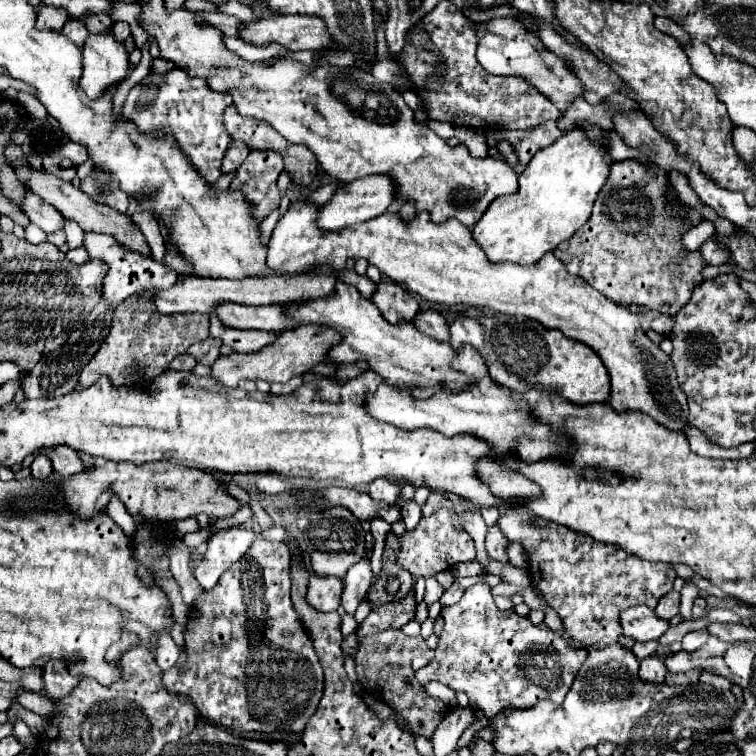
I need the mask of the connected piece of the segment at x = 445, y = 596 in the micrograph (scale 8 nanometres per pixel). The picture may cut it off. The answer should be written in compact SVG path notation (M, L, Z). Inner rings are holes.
M455 582L449 590L445 590L445 592L441 594L439 604L441 604L441 606L451 606L451 604L455 604L455 602L461 598L461 594L463 594L463 588Z

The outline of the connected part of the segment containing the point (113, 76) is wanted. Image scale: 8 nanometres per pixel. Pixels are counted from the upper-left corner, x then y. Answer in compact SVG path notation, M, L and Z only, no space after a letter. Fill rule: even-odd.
M111 32L89 34L83 46L83 76L79 86L89 100L99 100L107 88L119 84L129 74L129 58L123 44Z

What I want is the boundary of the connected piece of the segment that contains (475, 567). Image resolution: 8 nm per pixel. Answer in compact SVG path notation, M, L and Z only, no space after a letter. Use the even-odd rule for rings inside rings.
M477 560L473 562L465 562L465 564L457 564L455 568L452 568L451 573L453 577L470 577L481 576L481 574L487 574L485 566L481 566Z

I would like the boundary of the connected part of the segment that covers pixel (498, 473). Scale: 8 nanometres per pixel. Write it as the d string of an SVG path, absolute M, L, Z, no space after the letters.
M489 458L477 460L477 472L483 482L489 484L491 492L503 498L533 498L539 496L539 486L525 480L521 474L503 468L499 462Z

